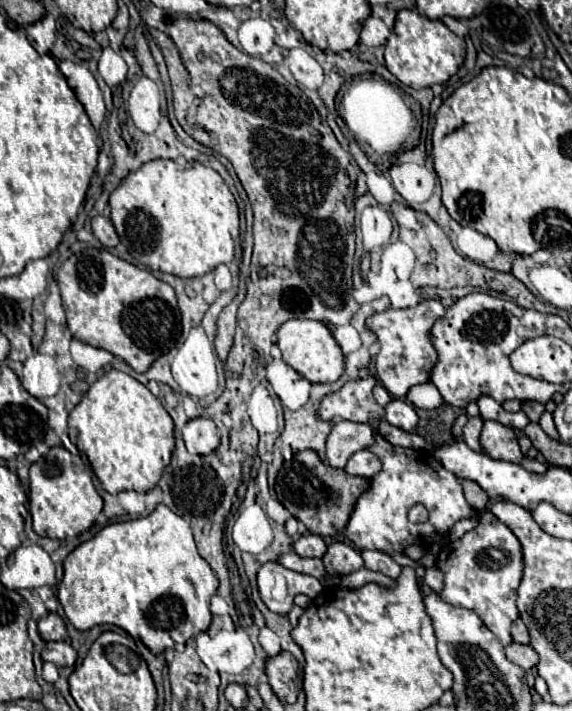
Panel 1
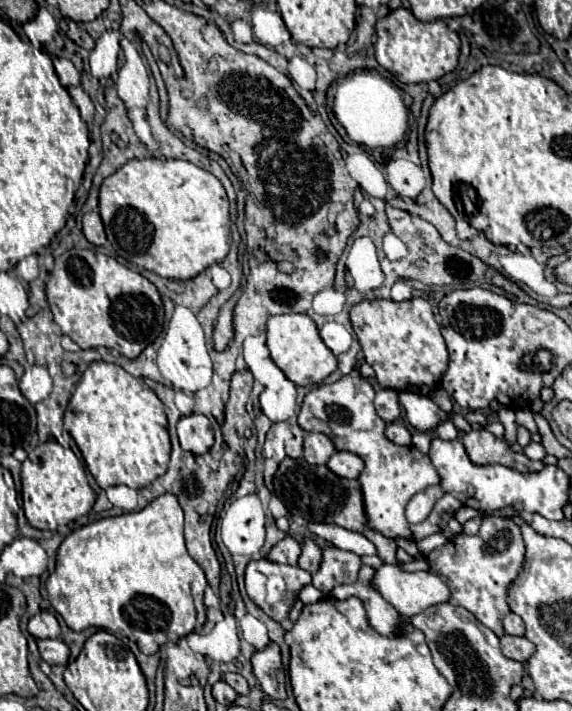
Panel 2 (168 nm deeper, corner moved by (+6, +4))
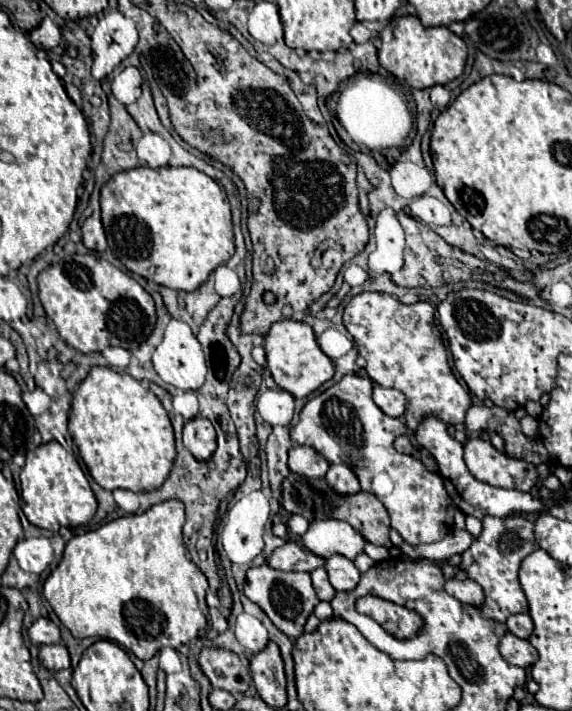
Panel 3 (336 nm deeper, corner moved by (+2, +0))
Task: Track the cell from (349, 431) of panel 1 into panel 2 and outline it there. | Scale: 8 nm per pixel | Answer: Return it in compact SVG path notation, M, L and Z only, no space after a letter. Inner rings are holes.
M306 433L304 435L304 451L302 457L310 465L326 465L328 459L336 453L330 437L320 433Z

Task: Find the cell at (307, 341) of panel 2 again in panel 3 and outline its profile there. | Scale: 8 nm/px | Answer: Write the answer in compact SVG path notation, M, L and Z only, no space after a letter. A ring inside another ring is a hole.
M294 319L276 321L268 331L268 335L264 337L264 349L270 375L274 377L278 387L292 393L294 397L306 397L312 391L316 391L322 383L334 377L332 359L320 349L312 327L306 325L304 321L294 321Z

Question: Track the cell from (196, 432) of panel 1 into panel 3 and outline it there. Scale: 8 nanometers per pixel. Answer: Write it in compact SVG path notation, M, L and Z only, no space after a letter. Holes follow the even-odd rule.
M194 417L184 425L184 447L196 459L208 459L216 451L214 425L204 417Z

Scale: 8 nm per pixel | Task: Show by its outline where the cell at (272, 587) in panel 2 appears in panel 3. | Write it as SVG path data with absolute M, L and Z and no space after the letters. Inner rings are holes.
M268 563L248 569L244 595L252 603L256 603L270 617L270 621L290 639L296 639L304 633L304 623L306 623L308 615L312 613L314 605L318 603L318 597L316 597L316 591L312 587L308 573L278 571L278 569L272 569Z

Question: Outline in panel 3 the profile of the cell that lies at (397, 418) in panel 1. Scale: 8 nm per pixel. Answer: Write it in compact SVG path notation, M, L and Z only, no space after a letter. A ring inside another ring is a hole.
M374 385L374 403L388 415L388 417L402 417L406 411L406 399L396 389L386 389L380 385Z

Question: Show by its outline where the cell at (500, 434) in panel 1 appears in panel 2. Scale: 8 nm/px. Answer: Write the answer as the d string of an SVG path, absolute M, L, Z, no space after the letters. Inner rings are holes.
M474 429L464 435L464 447L472 463L476 465L490 465L500 463L504 467L512 467L522 473L536 473L544 469L542 461L532 461L526 455L514 453L504 439L494 437L486 429Z

